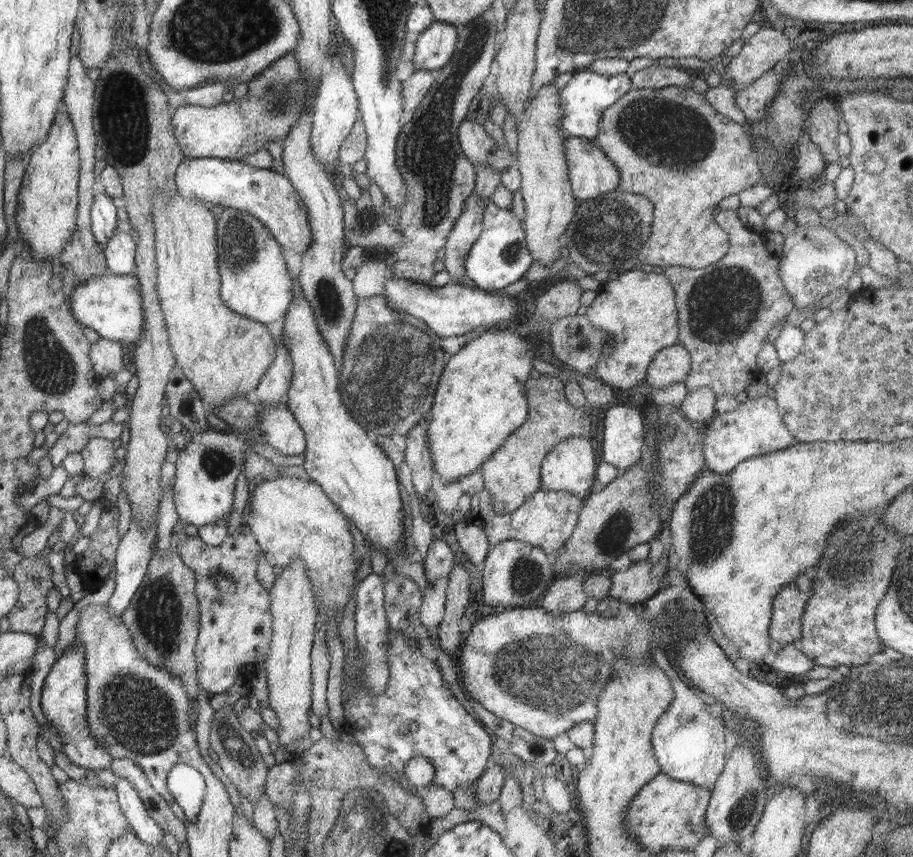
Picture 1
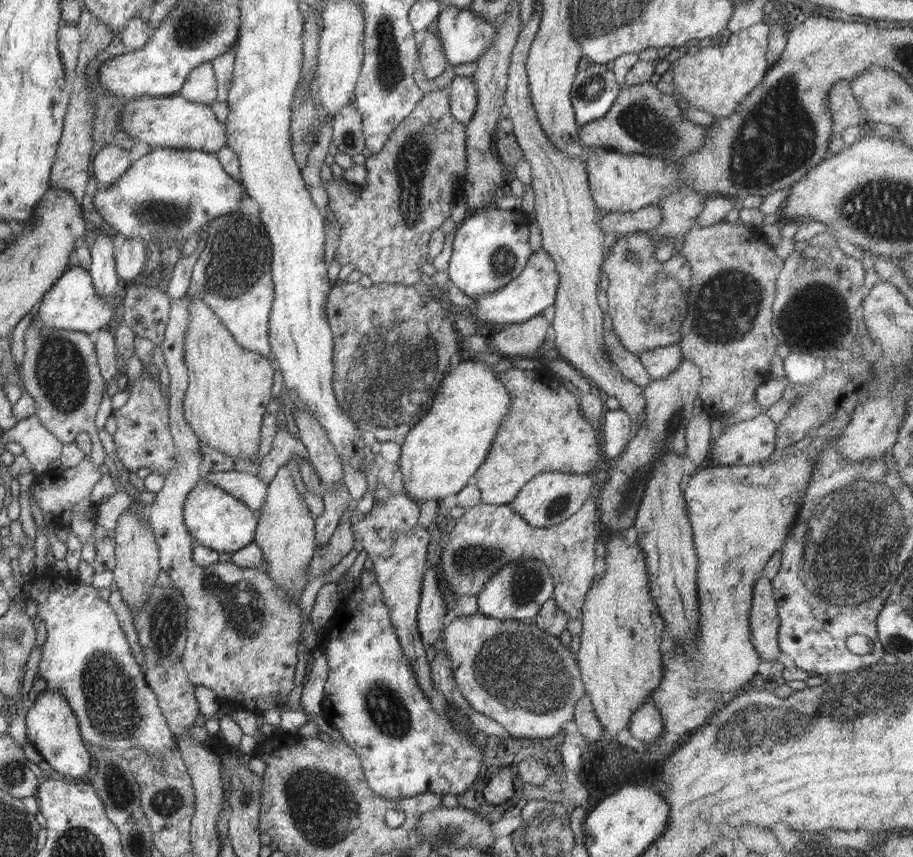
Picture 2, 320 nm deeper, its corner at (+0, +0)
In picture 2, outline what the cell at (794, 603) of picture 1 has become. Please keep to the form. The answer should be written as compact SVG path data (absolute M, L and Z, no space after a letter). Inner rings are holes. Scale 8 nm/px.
M761 577L752 592L750 638L756 653L766 662L778 660L780 656L778 629L780 629L780 615L772 593L772 580Z

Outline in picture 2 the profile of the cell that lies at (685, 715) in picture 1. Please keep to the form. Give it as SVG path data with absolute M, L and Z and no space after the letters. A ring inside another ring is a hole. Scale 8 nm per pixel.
M651 700L644 701L643 705L632 714L629 731L646 746L653 746L657 738L663 735L664 719Z

